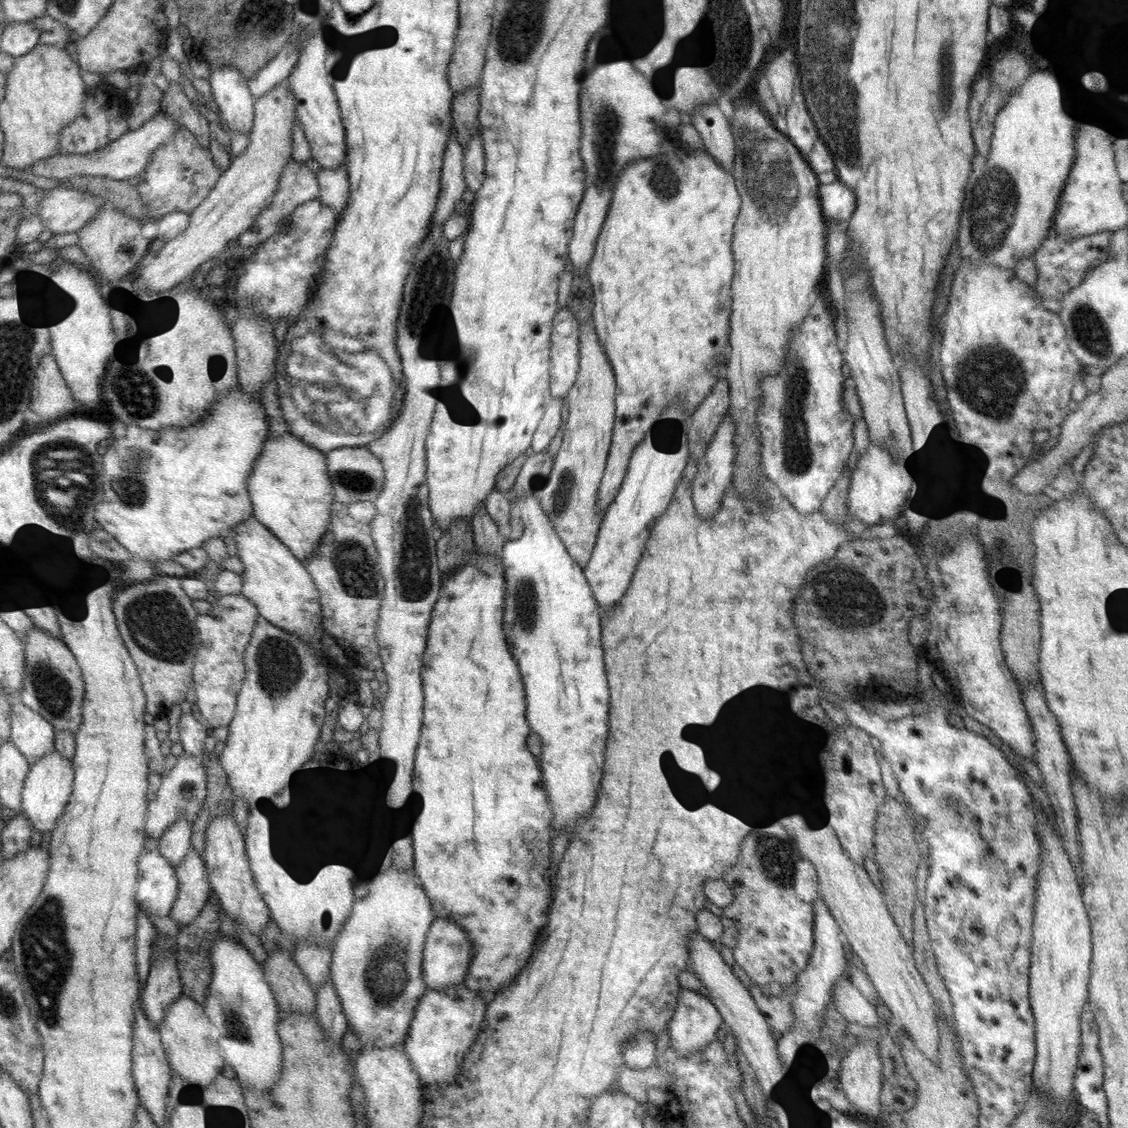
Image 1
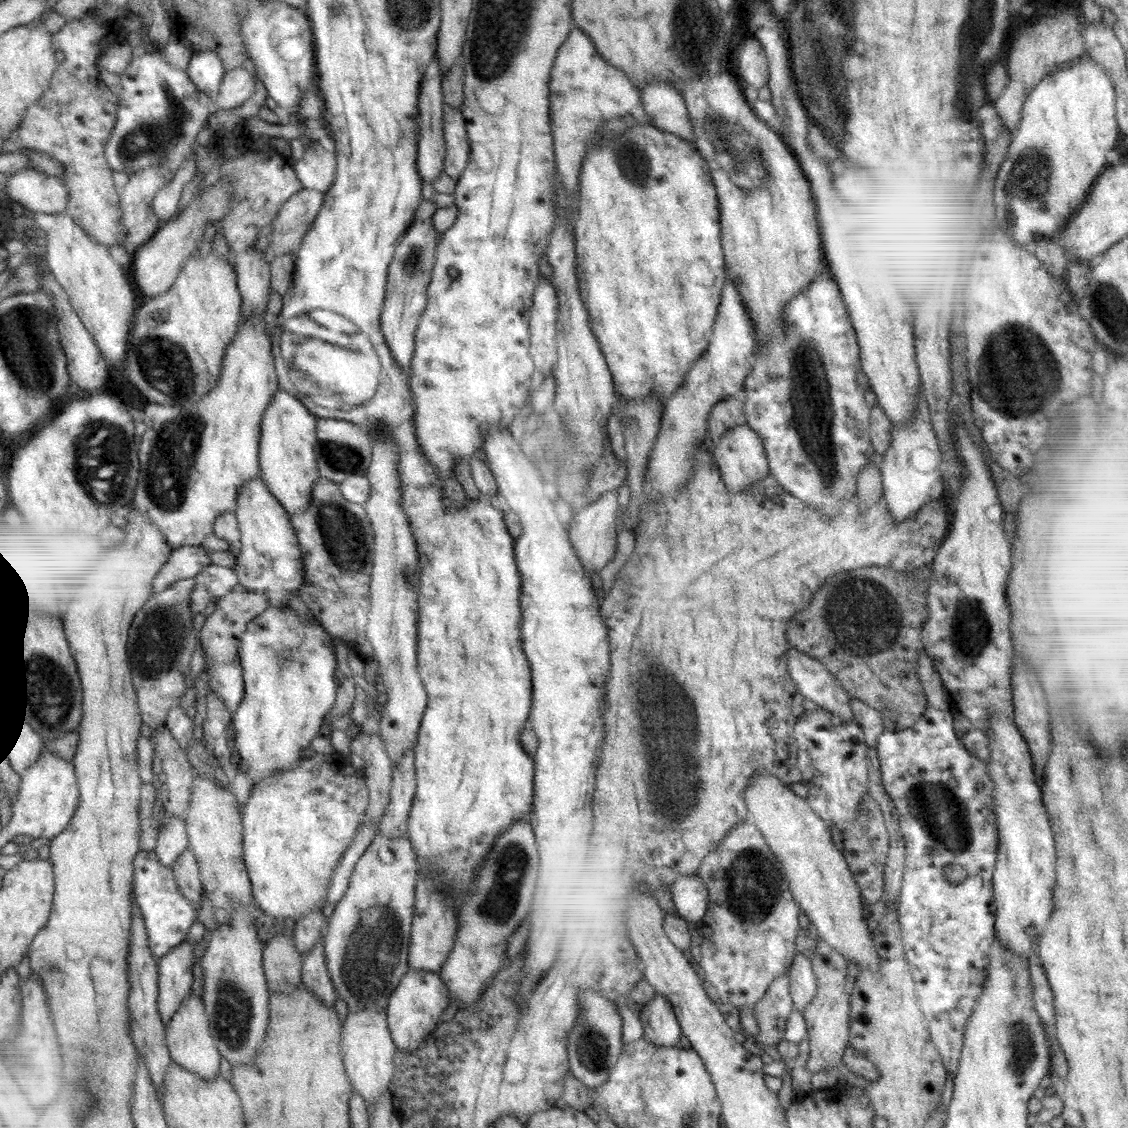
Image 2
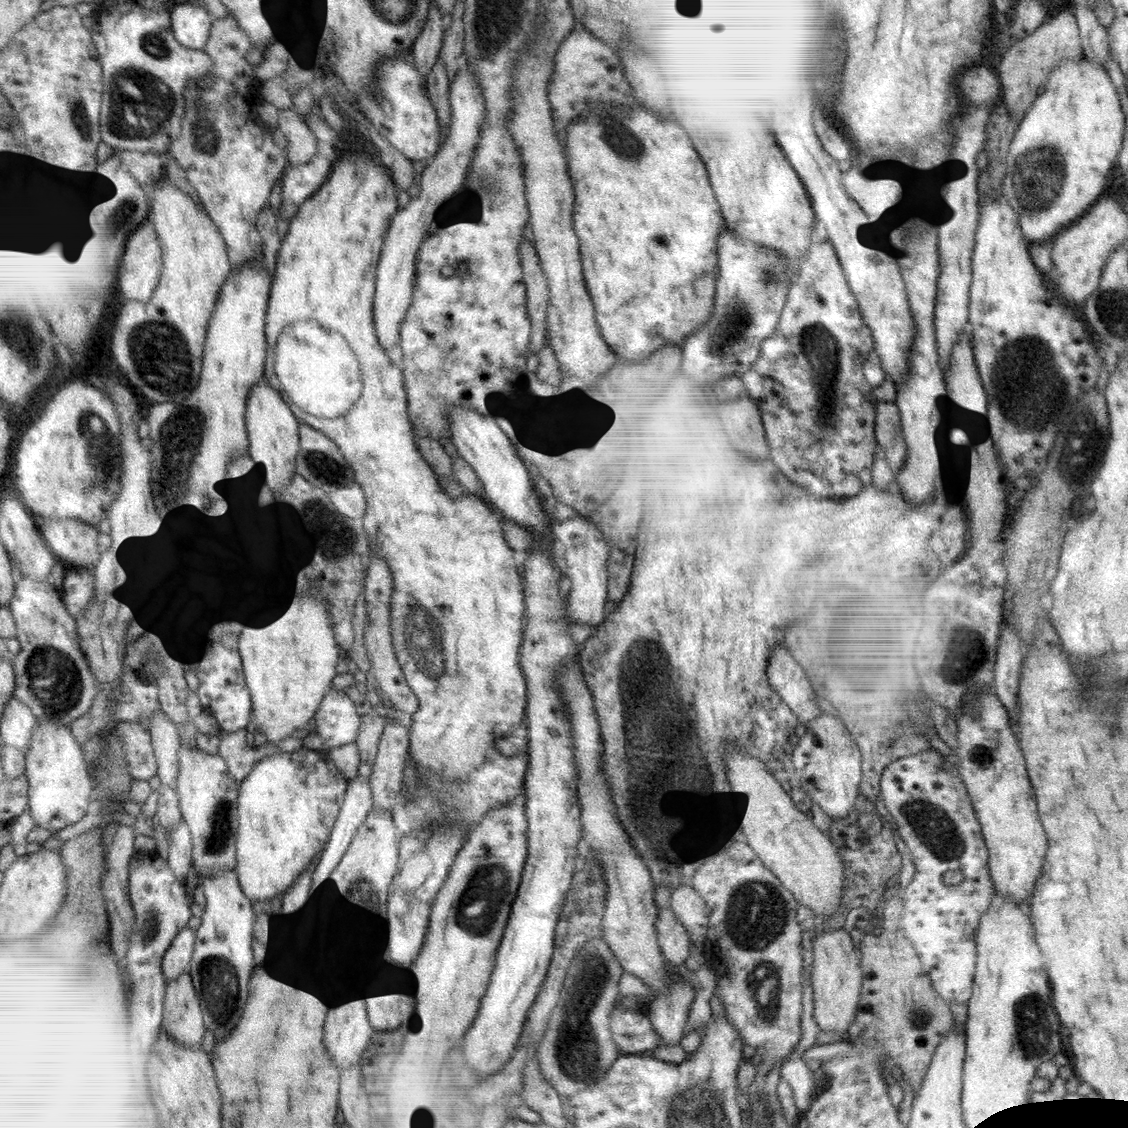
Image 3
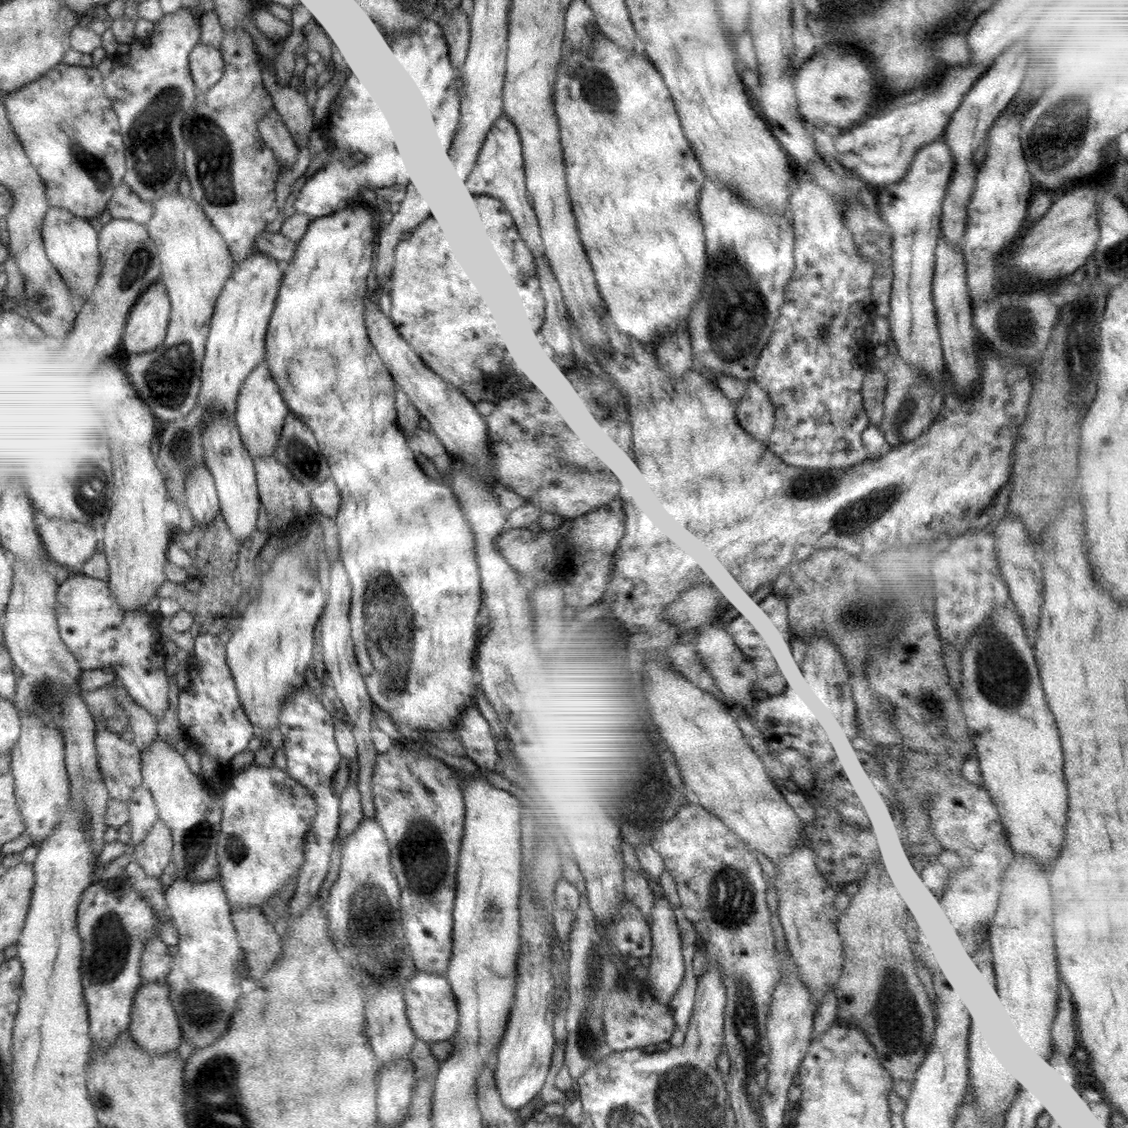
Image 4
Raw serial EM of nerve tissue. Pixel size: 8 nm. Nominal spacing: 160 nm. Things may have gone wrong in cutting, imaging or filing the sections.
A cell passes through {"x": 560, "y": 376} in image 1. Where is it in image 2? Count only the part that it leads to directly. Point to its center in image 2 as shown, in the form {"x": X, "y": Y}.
{"x": 543, "y": 344}

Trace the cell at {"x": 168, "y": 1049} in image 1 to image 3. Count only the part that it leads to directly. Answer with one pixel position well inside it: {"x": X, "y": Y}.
{"x": 181, "y": 1018}

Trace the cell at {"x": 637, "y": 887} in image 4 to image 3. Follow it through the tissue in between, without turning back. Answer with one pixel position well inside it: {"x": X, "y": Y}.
{"x": 673, "y": 940}

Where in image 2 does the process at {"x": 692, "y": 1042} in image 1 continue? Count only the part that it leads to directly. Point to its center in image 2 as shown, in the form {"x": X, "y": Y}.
{"x": 659, "y": 1024}

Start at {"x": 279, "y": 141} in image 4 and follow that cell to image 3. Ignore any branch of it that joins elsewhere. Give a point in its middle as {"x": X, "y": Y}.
{"x": 301, "y": 142}

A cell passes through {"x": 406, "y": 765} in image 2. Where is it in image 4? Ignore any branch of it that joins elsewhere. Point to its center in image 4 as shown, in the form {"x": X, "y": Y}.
{"x": 337, "y": 652}

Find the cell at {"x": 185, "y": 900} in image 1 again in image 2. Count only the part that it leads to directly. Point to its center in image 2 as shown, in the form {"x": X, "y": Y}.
{"x": 185, "y": 869}

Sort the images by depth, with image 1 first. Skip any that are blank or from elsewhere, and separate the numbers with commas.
1, 2, 3, 4

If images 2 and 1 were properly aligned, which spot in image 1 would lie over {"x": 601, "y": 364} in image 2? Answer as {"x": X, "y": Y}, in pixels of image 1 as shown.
{"x": 609, "y": 355}

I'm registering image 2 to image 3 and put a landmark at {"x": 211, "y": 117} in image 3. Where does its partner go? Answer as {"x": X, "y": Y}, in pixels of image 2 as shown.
{"x": 228, "y": 146}

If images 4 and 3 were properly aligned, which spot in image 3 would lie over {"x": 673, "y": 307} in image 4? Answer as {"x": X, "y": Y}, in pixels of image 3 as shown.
{"x": 665, "y": 301}

